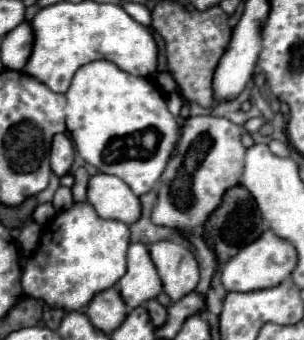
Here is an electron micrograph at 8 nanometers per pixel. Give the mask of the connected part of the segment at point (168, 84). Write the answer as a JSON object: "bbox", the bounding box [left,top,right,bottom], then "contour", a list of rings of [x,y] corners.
{"bbox":[157,71,179,93],"contour":[[[164,71],[164,72],[158,72],[157,73],[157,82],[161,89],[166,93],[172,93],[172,92],[179,92],[178,85],[175,82],[175,80],[172,78],[172,76]]]}

